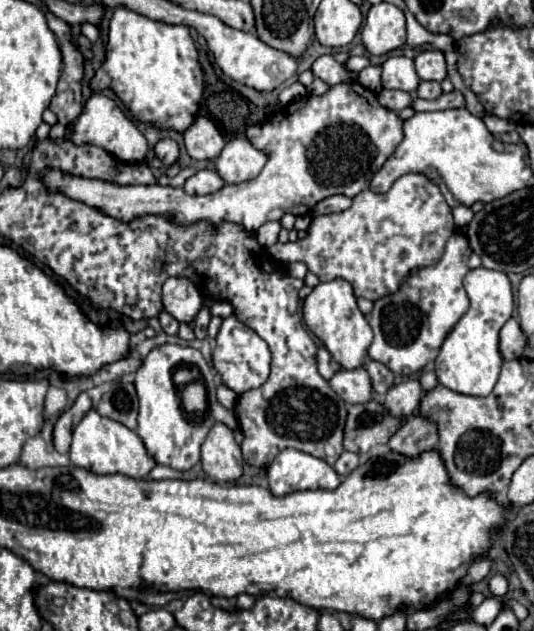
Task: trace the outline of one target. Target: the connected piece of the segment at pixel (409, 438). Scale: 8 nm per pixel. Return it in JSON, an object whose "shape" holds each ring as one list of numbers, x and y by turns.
{"shape":[[412,415,392,435,392,439,388,441,388,447,398,455,416,459,420,453,432,451,436,447,436,425,428,423,428,419,420,419]]}

